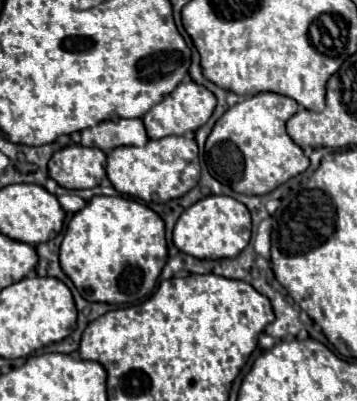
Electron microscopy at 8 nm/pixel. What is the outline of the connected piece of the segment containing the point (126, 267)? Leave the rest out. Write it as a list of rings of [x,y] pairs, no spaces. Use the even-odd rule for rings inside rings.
[[[93,197],[67,225],[59,259],[83,299],[135,305],[153,293],[167,261],[165,225],[155,211],[135,199]]]

